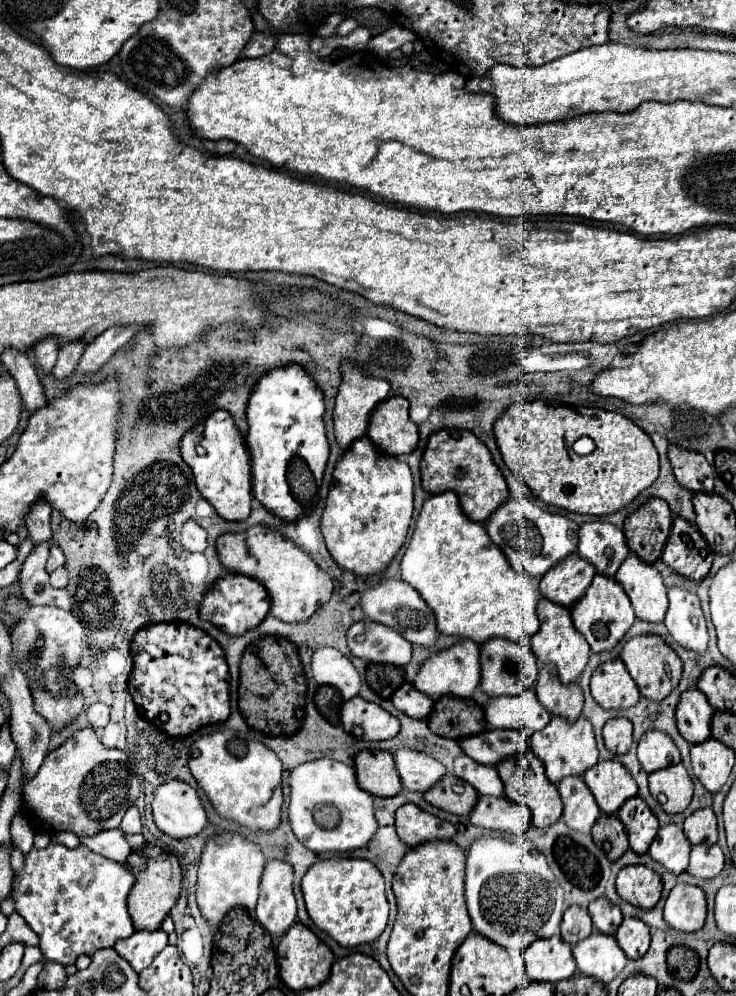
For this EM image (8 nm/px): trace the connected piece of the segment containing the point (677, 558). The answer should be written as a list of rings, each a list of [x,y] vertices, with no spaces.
[[[675,518],[661,558],[673,572],[699,584],[709,574],[713,552],[689,522]]]

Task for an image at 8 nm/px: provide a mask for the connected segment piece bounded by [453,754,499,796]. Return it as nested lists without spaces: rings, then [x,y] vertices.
[[[461,754],[459,758],[455,758],[453,774],[465,780],[467,784],[471,784],[481,796],[489,796],[489,786],[497,786],[497,778],[499,778],[495,768],[481,766],[473,762],[467,754]]]

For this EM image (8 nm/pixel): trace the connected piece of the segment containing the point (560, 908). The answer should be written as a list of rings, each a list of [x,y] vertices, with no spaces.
[[[491,836],[475,840],[467,852],[465,902],[475,932],[507,952],[525,952],[535,940],[559,934],[565,912],[563,890],[557,886],[545,856],[529,840],[507,842]]]

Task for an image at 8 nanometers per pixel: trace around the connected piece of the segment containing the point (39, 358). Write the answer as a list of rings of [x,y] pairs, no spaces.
[[[45,338],[45,342],[37,342],[37,346],[33,348],[35,354],[35,364],[39,366],[39,370],[43,374],[49,374],[53,368],[53,362],[57,360],[57,338]]]

